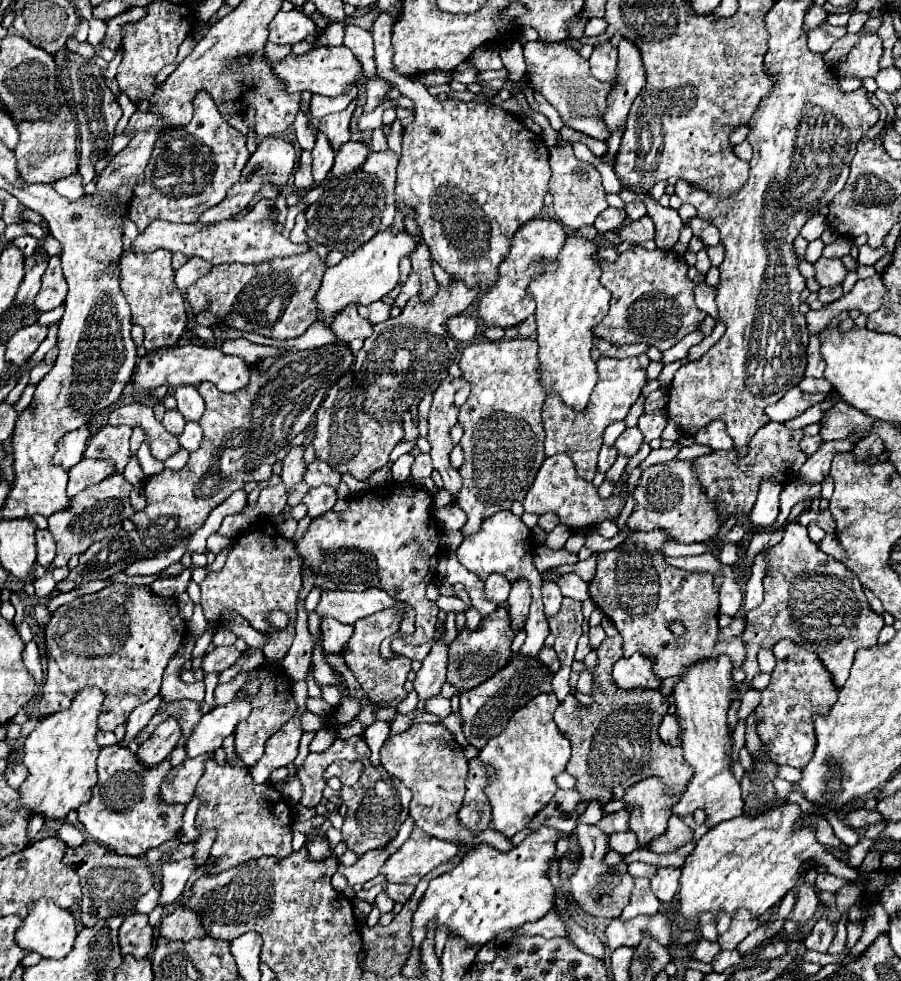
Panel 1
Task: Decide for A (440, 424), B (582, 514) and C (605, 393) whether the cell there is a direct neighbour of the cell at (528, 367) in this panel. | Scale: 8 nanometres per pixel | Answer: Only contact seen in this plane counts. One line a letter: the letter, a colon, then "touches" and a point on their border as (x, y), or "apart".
A: touches (466, 397)
B: touches (534, 479)
C: touches (543, 427)

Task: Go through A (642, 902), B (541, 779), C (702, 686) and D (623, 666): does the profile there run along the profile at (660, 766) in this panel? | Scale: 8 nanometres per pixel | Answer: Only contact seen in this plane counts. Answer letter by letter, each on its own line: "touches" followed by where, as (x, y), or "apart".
A: apart
B: touches (563, 735)
C: touches (687, 765)
D: touches (627, 688)

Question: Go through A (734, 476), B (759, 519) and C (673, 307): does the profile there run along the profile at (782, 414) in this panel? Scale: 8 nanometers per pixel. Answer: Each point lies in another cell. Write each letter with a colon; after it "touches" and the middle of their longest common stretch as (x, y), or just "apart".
A: touches (777, 421)
B: apart
C: apart

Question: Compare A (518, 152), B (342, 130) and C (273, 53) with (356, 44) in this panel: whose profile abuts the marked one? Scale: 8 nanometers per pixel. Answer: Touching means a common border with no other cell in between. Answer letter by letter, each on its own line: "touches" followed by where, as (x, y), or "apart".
A: touches (373, 50)
B: apart
C: apart

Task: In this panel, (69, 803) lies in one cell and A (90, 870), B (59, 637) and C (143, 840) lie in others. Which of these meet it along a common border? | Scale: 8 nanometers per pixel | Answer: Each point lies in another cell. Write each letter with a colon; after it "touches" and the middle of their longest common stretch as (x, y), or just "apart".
A: apart
B: touches (79, 691)
C: touches (96, 781)

